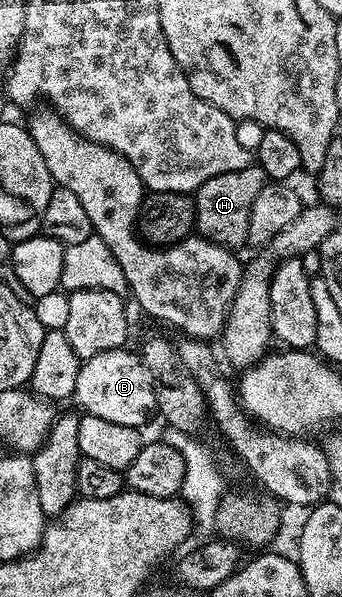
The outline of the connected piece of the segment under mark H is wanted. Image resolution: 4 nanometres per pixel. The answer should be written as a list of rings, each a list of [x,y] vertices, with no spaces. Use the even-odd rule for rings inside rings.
[[[247,164],[242,170],[234,170],[230,174],[218,174],[196,189],[196,227],[195,231],[205,240],[220,244],[224,248],[240,250],[248,244],[250,230],[250,206],[266,183],[264,171],[259,164]]]

